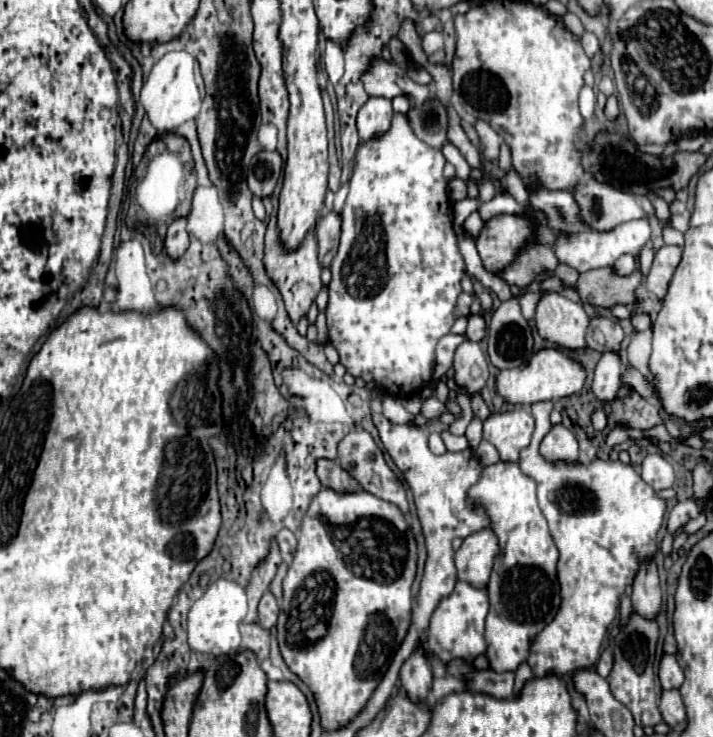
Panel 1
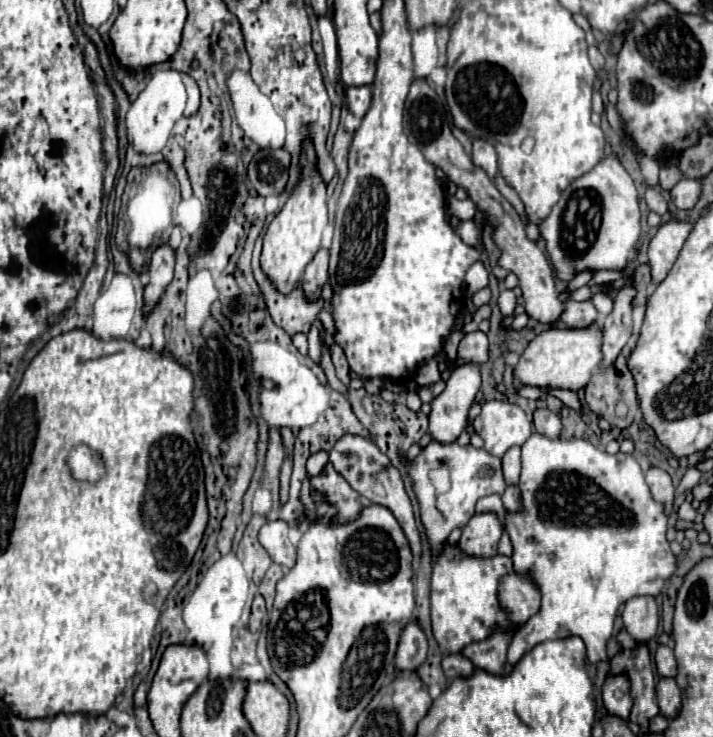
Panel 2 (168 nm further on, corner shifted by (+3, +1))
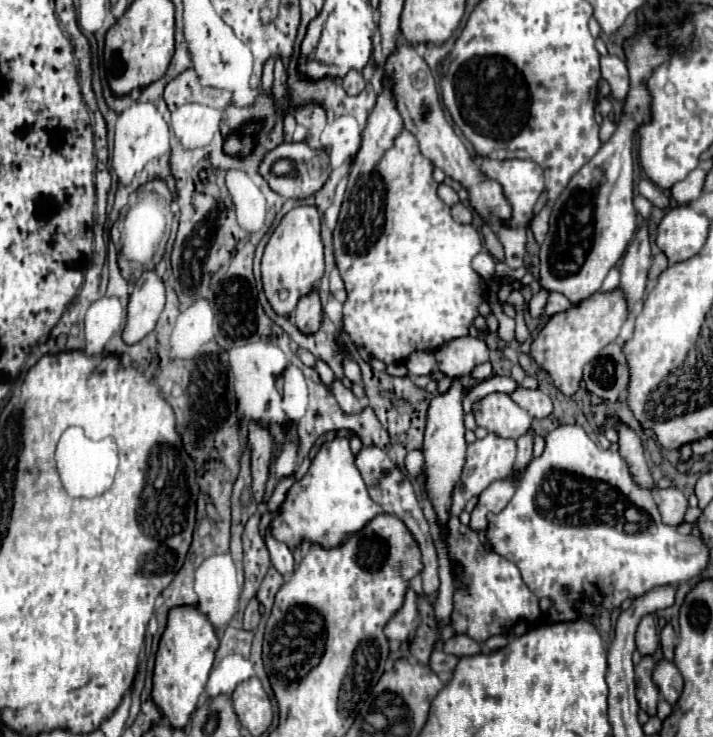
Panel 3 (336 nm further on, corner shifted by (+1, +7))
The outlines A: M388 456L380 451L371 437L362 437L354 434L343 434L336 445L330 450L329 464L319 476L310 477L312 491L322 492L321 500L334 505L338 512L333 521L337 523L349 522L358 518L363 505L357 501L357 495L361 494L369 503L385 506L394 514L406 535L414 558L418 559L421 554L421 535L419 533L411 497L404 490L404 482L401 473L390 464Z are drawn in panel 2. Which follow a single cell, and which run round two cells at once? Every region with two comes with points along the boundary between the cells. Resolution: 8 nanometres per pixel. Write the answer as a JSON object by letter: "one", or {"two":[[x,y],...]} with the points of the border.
{"A":{"two":[[329,462],[343,478],[358,493]]}}

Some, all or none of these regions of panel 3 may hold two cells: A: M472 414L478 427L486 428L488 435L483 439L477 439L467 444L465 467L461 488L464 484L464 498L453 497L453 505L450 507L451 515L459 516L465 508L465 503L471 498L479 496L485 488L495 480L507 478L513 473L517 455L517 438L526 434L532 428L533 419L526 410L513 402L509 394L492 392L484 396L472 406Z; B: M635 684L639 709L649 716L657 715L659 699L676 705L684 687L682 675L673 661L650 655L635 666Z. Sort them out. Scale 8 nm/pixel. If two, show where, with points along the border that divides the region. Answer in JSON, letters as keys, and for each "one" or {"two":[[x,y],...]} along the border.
{"A":{"two":[[489,433],[497,433],[501,436],[514,437],[516,439]]},"B":{"two":[[657,659],[654,662],[652,681],[661,698]]}}

